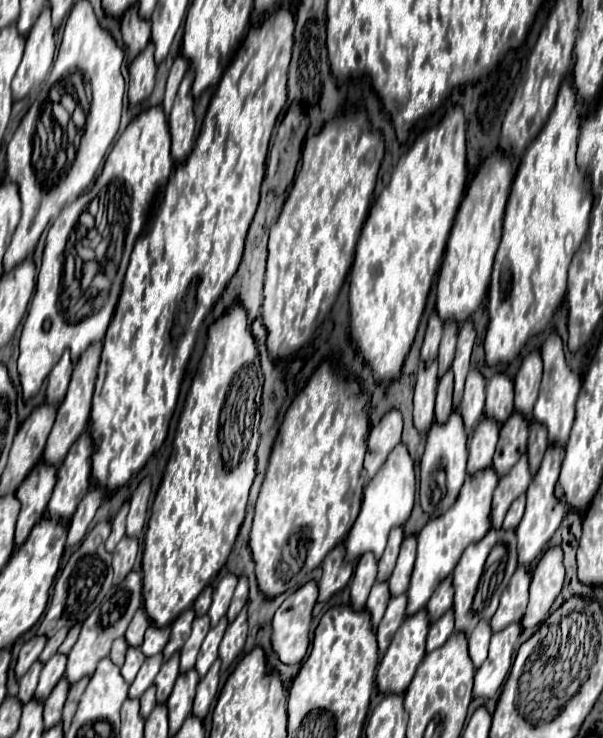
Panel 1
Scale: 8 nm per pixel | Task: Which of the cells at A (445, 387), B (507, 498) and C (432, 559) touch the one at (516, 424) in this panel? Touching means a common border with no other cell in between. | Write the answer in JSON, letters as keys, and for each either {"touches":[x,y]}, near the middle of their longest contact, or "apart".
{"A":"apart","B":{"touches":[512,467]},"C":{"touches":[494,472]}}

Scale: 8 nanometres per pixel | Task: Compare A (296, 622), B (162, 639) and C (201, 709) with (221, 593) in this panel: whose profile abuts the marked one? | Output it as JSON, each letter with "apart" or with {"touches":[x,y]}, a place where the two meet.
{"A":"apart","B":"apart","C":"apart"}

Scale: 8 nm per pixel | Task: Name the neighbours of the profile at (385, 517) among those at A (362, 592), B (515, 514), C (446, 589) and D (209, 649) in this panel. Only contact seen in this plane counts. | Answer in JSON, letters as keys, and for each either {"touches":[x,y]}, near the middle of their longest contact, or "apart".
{"A":{"touches":[364,554]},"B":"apart","C":"apart","D":"apart"}

